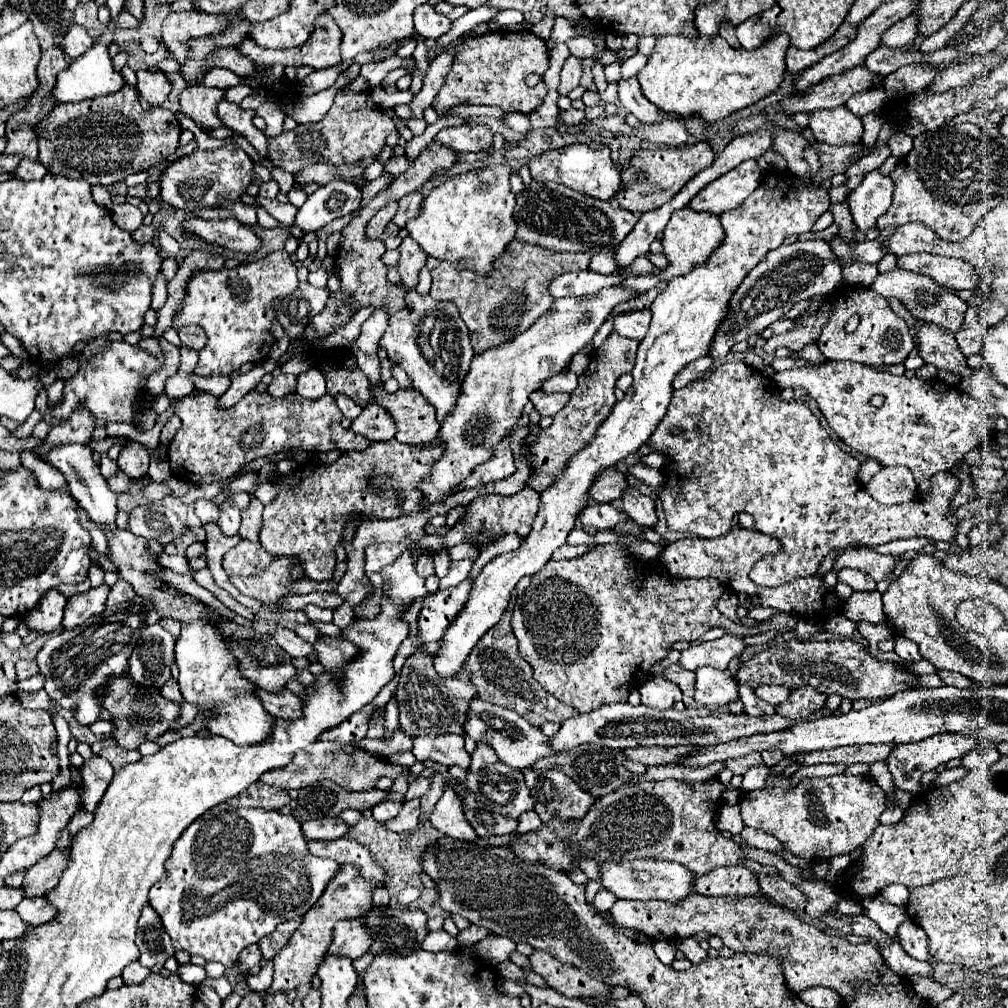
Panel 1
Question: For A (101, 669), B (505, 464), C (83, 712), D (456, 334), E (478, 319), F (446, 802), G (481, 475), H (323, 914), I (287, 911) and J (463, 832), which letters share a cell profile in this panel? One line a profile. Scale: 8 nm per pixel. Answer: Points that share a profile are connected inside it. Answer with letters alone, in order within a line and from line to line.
A C
B G
D
E
F J
H
I

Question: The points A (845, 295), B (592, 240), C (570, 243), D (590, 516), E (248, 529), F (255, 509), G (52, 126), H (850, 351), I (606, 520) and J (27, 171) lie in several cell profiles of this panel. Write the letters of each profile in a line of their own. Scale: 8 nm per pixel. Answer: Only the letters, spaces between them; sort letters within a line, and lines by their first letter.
A H
B C
D I
E F
G
J

